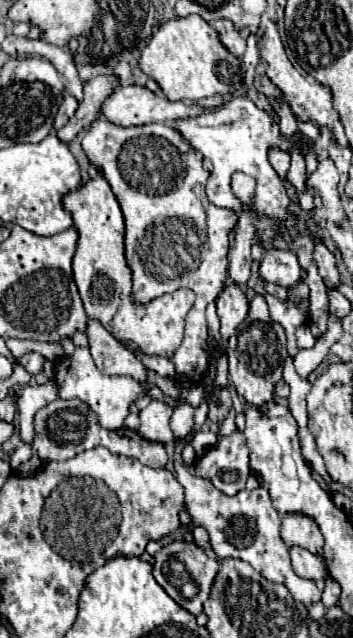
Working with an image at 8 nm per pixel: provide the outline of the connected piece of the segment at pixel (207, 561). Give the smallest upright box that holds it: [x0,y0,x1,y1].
[152,541,220,615]

